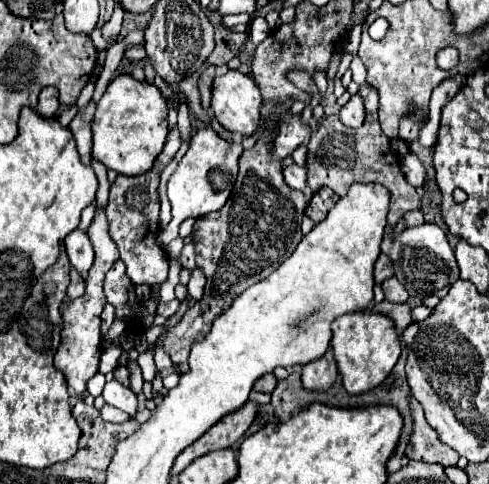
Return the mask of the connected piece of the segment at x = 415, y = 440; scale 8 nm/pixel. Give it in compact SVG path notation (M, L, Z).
M411 396L411 412L415 418L415 426L413 426L413 436L411 442L407 446L407 458L409 460L421 460L421 462L431 462L431 464L441 464L441 466L455 466L459 456L455 450L451 450L449 446L441 444L441 440L437 438L437 432L431 430L431 426L427 424L425 416L423 416L423 408L419 406L419 402Z

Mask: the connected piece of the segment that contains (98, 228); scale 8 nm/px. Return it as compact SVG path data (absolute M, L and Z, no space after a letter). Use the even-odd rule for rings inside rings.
M95 206L95 218L87 230L87 236L93 244L95 250L95 262L85 278L85 294L81 298L69 300L65 310L63 310L63 330L61 330L61 344L59 350L55 354L55 368L61 370L65 374L67 384L75 390L77 396L85 394L85 386L87 380L97 374L99 368L99 356L101 356L101 330L99 330L99 316L103 312L103 306L107 304L105 294L103 294L103 278L107 274L107 270L113 266L113 262L119 258L117 252L117 244L111 240L109 232L107 232L107 218L105 218L105 210Z

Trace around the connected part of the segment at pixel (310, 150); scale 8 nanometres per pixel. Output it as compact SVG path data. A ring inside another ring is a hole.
M363 84L359 88L361 98L365 100L365 122L361 128L345 128L337 116L323 118L319 128L311 134L311 140L307 144L307 186L311 192L317 192L319 188L327 186L339 196L345 196L349 186L353 182L379 182L391 192L391 208L389 208L389 226L393 228L407 210L421 208L419 196L415 188L405 180L399 160L393 156L389 138L381 132L379 120L377 120L377 90Z

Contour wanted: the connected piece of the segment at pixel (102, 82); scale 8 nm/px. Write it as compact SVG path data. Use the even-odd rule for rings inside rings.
M133 30L133 32L135 32L135 38L123 38L123 40L117 40L117 42L107 50L105 66L103 66L103 70L101 70L101 74L99 74L97 82L95 82L93 102L97 102L97 100L103 96L107 84L111 82L111 78L113 78L113 74L115 74L119 62L121 62L121 56L123 56L125 48L127 48L127 46L133 46L133 44L143 44L143 38L145 38L145 36L143 36L143 30Z

